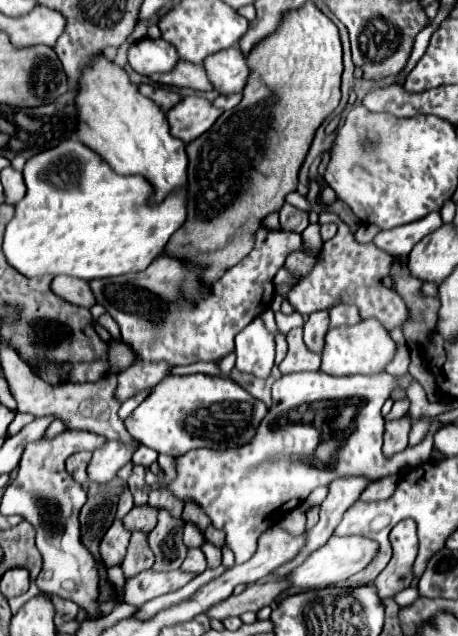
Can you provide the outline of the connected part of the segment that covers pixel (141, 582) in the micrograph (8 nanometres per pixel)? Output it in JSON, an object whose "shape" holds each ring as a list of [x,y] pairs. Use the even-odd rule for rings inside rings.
{"shape":[[[146,569],[134,577],[128,577],[124,583],[124,601],[132,603],[134,607],[144,605],[146,601],[184,587],[188,581],[192,581],[196,573],[186,573],[182,569],[176,569],[174,573],[154,571]]]}

